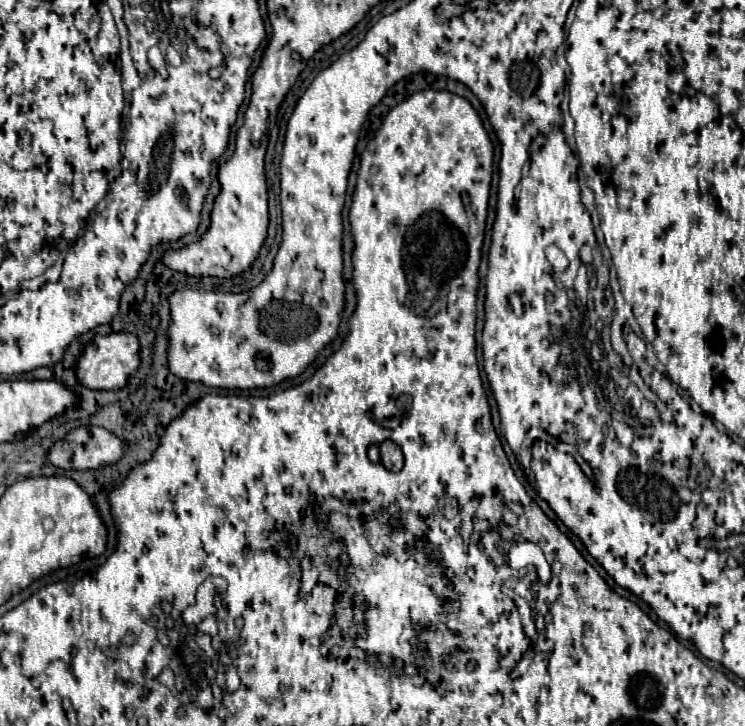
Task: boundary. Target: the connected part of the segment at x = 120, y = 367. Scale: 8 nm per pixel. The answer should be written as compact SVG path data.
M127 332L95 336L91 342L83 346L81 354L75 358L77 380L91 390L123 388L127 378L137 370L137 366L139 366L139 342L135 334L127 334Z

